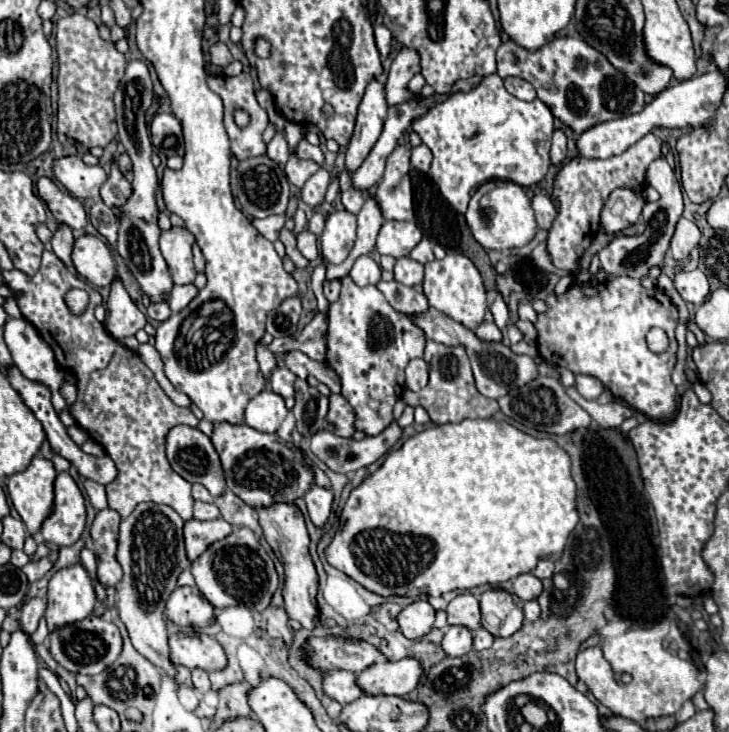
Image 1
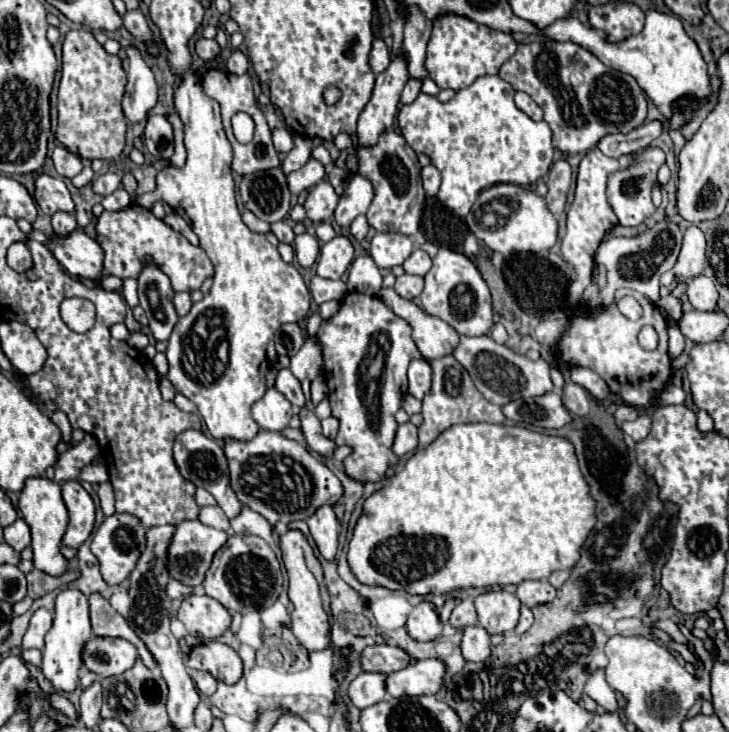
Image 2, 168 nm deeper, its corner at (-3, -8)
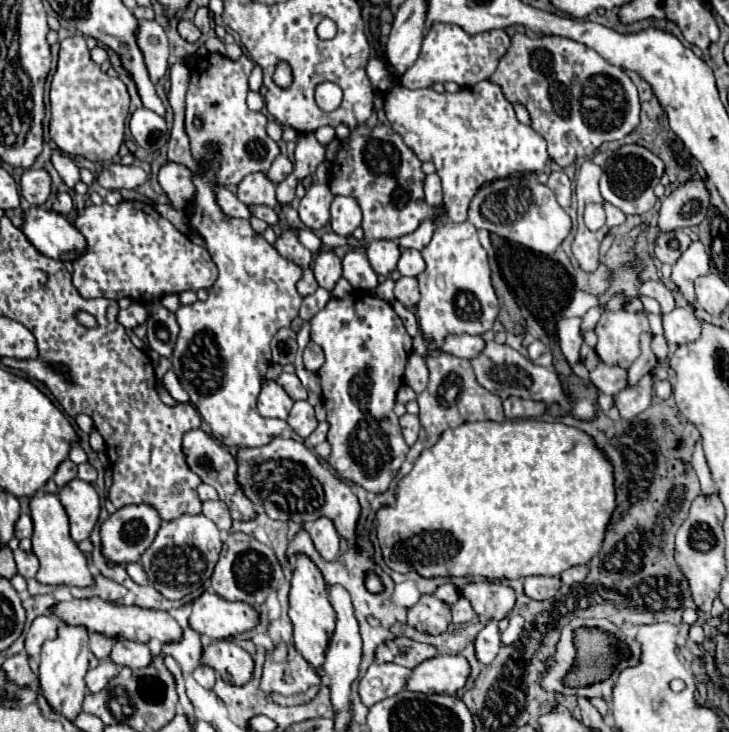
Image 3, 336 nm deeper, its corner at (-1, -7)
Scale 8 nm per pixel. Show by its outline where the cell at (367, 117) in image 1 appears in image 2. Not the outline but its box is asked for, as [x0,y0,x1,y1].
[356,57,406,147]

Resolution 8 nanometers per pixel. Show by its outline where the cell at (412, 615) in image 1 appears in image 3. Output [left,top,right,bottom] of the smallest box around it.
[408,594,450,634]

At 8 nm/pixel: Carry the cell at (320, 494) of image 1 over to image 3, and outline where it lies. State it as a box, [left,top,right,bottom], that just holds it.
[308,518,340,560]

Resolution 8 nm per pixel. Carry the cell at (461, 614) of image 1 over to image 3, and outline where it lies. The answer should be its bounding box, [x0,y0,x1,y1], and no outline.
[452,596,476,624]

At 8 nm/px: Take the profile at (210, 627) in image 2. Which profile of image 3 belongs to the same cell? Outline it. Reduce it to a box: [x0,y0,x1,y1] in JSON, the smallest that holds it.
[190,594,260,638]

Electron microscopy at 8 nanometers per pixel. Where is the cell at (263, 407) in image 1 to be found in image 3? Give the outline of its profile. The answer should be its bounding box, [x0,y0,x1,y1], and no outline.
[258,380,294,420]

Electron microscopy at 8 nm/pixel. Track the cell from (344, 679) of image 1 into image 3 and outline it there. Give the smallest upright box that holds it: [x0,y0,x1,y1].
[360,662,412,708]

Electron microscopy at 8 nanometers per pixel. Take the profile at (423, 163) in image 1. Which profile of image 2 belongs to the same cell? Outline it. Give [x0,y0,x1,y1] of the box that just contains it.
[422,165,440,195]

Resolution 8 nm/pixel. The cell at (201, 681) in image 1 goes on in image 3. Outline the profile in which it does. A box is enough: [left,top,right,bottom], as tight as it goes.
[192,664,216,688]

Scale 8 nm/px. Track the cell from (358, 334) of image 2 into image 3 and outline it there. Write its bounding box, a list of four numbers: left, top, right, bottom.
[310,292,412,494]

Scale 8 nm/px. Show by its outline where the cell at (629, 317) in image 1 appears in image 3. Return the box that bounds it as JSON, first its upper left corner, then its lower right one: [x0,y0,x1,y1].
[596,296,648,368]

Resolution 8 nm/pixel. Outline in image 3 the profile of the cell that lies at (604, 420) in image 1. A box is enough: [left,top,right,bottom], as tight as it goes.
[616,376,652,420]

